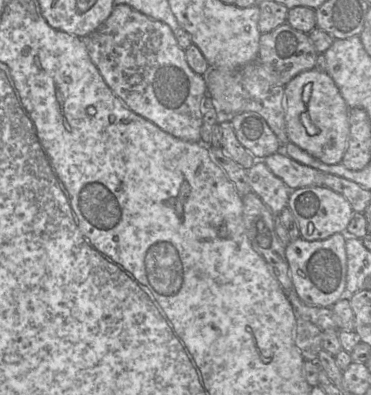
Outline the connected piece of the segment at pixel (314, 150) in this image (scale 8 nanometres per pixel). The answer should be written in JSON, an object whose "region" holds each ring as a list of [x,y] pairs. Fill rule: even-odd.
{"region":[[[315,68],[299,73],[284,86],[284,104],[286,133],[289,141],[322,163],[328,165],[341,163],[348,144],[350,108],[331,76]],[[305,111],[319,129],[315,135],[308,134],[300,120],[300,115]]]}

